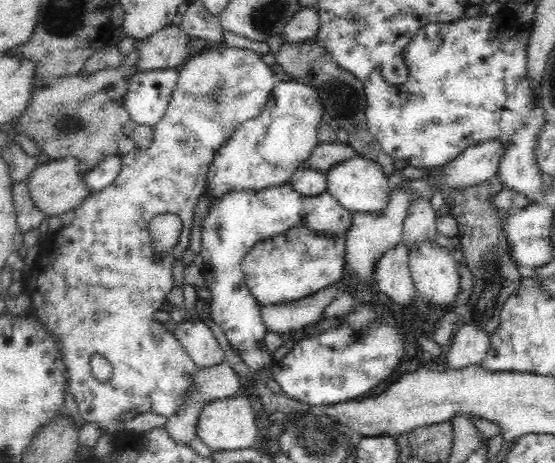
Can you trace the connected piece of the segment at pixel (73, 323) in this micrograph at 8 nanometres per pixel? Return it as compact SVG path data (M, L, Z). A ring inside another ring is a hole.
M234 46L214 51L204 49L178 70L177 89L173 91L163 120L154 127L151 145L145 151L135 148L120 156L120 172L113 184L85 197L74 209L74 220L41 243L43 251L38 254L25 285L33 295L32 307L37 322L45 328L61 354L69 376L68 391L77 402L78 413L85 422L102 425L105 433L114 437L125 431L123 422L117 421L122 411L135 409L138 414L151 412L170 418L179 413L186 402L183 400L196 385L199 368L181 343L170 335L170 327L153 320L153 313L167 305L165 295L174 286L172 263L174 259L181 259L182 251L189 246L193 209L197 198L206 191L209 165L219 148L229 141L235 127L261 113L274 84L270 66L261 61L259 53ZM163 213L176 215L181 229L175 245L164 251L161 261L155 263L149 223ZM93 356L103 356L111 362L113 373L109 381L98 382L94 378L90 362Z

